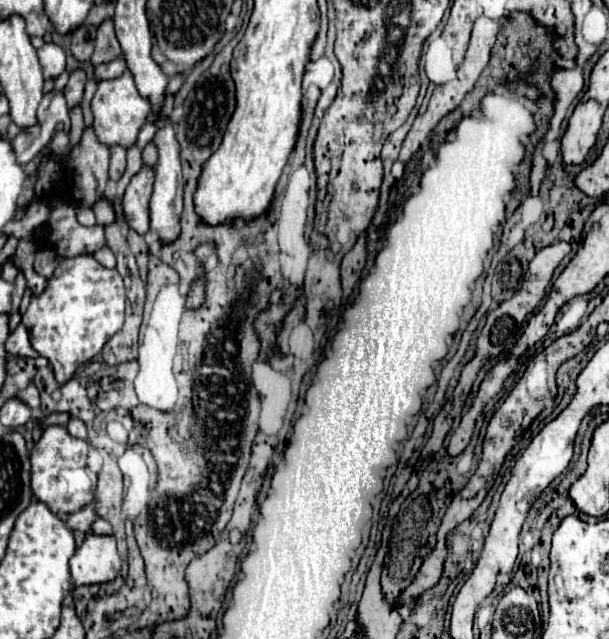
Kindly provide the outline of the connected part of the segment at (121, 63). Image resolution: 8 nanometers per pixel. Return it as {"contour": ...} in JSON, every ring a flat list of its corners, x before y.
{"contour":[[114,58,108,64,100,64,96,68,96,76,100,80,104,80,104,78,118,78,118,76,122,76,124,70,126,70,126,60,124,58]]}

